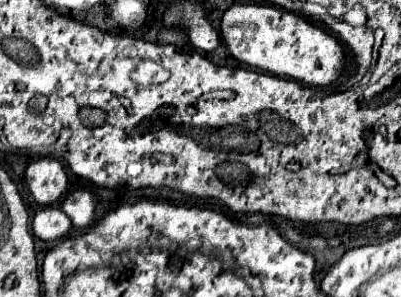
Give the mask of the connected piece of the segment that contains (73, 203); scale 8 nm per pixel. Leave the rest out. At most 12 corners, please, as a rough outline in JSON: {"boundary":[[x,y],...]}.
{"boundary":[[88,191],[68,193],[60,207],[72,225],[96,223],[94,199]]}

